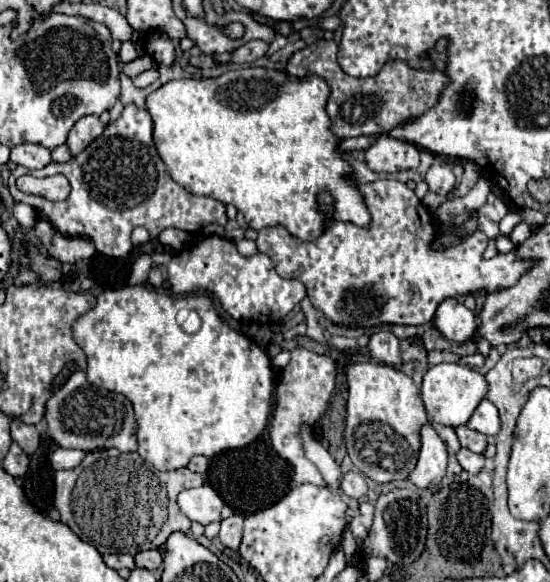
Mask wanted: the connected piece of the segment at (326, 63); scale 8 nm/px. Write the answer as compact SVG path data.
M318 41L316 45L312 43L290 57L286 73L294 77L316 75L328 81L328 85L332 87L332 95L328 99L328 115L332 119L332 133L338 139L388 133L394 127L422 117L440 101L442 91L450 83L450 79L440 71L414 71L404 61L386 63L384 69L374 77L356 79L340 69L340 65L336 63L336 53L338 45L334 41Z

